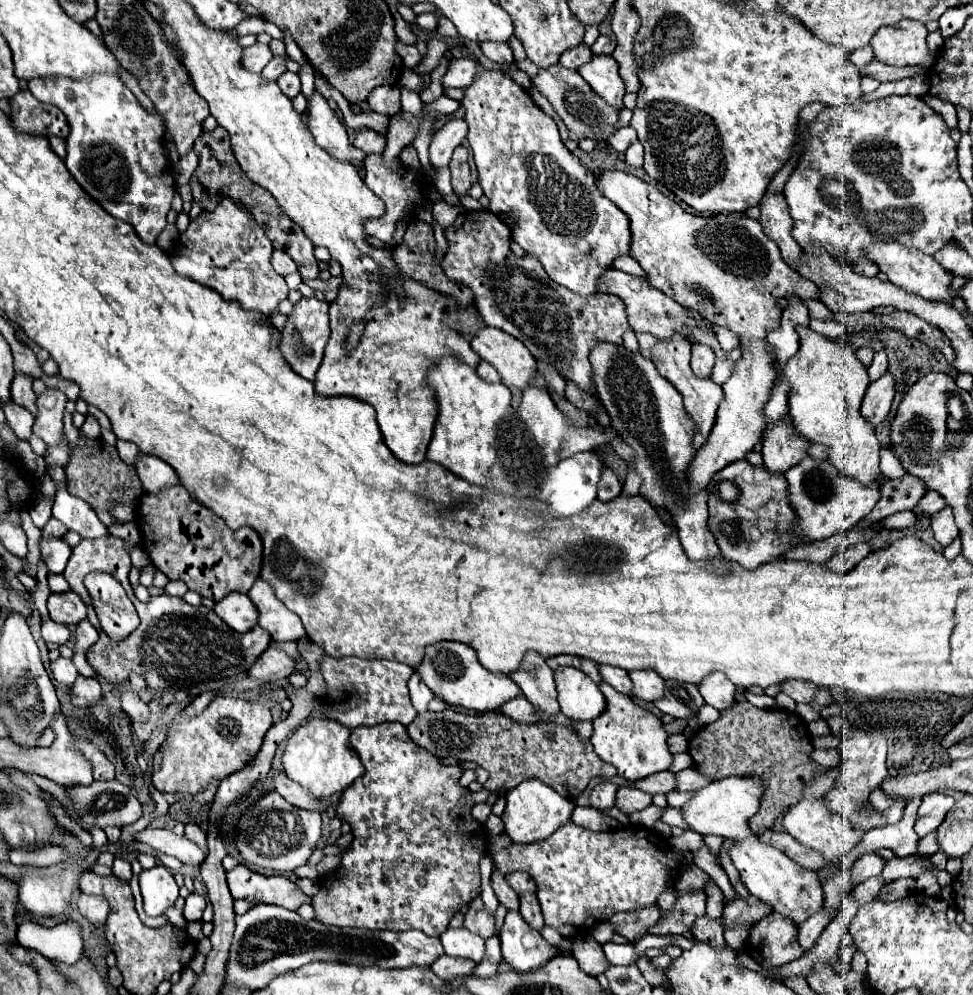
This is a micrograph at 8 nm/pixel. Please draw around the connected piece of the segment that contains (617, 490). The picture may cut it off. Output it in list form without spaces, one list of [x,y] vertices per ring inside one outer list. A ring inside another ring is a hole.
[[[606,467],[598,483],[597,498],[603,502],[608,502],[620,495],[623,485],[616,474]]]

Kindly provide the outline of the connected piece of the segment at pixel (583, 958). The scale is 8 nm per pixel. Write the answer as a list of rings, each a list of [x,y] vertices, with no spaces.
[[[592,935],[576,939],[572,943],[572,955],[574,955],[574,959],[578,959],[580,969],[584,969],[586,973],[590,973],[594,977],[604,973],[610,967],[608,959],[602,951],[602,945]]]

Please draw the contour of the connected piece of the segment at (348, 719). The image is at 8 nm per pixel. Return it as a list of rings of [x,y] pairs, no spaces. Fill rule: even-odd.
[[[324,655],[320,659],[320,673],[324,677],[328,697],[322,703],[322,711],[328,719],[338,721],[342,727],[348,727],[350,731],[360,725],[370,727],[384,721],[398,721],[402,725],[408,725],[416,717],[416,709],[410,703],[406,687],[408,675],[412,675],[412,667],[404,663],[358,657],[334,659]]]

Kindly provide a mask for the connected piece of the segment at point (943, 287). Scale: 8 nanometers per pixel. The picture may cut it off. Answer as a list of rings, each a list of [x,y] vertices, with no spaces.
[[[878,241],[872,243],[868,247],[864,247],[866,257],[878,265],[878,269],[882,273],[888,275],[890,283],[896,283],[898,287],[902,287],[908,293],[916,293],[924,299],[932,299],[932,301],[952,301],[952,291],[950,291],[950,281],[952,275],[948,271],[942,269],[942,265],[938,265],[930,255],[924,255],[920,249],[914,247],[904,247],[898,241]]]

